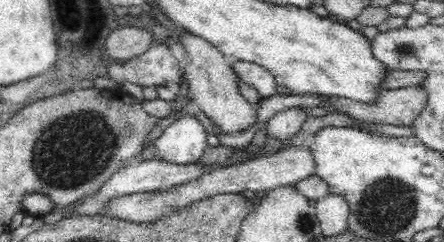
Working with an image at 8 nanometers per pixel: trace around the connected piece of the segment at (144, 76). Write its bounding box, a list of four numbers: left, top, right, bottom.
[106,41,184,88]

